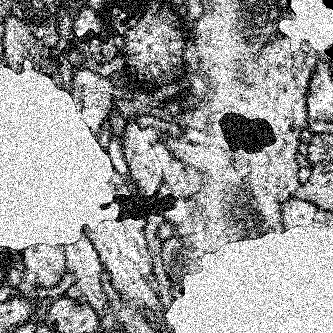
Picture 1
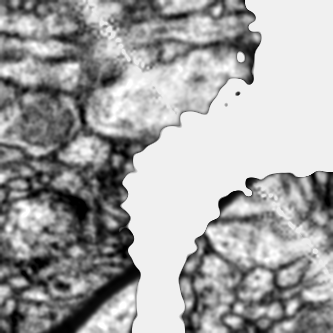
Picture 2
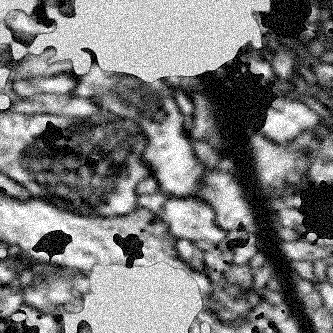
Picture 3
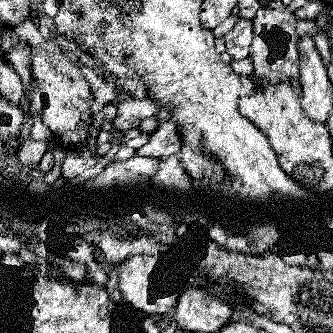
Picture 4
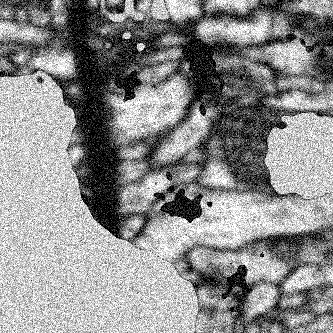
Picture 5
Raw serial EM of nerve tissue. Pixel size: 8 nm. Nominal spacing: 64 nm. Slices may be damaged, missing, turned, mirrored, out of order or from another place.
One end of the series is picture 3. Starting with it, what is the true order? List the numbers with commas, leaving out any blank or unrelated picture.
3, 5, 4, 2, 1

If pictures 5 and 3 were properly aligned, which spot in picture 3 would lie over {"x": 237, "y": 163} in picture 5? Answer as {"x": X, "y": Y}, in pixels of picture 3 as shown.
{"x": 105, "y": 187}

